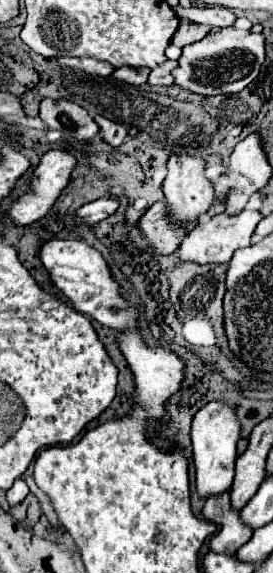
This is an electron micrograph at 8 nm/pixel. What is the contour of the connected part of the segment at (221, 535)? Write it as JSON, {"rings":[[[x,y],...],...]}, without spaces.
{"rings":[[[228,492],[216,498],[208,498],[202,508],[202,516],[204,520],[218,526],[218,532],[210,538],[208,546],[216,554],[234,554],[252,536],[252,530],[240,522],[240,514],[230,508]]]}

